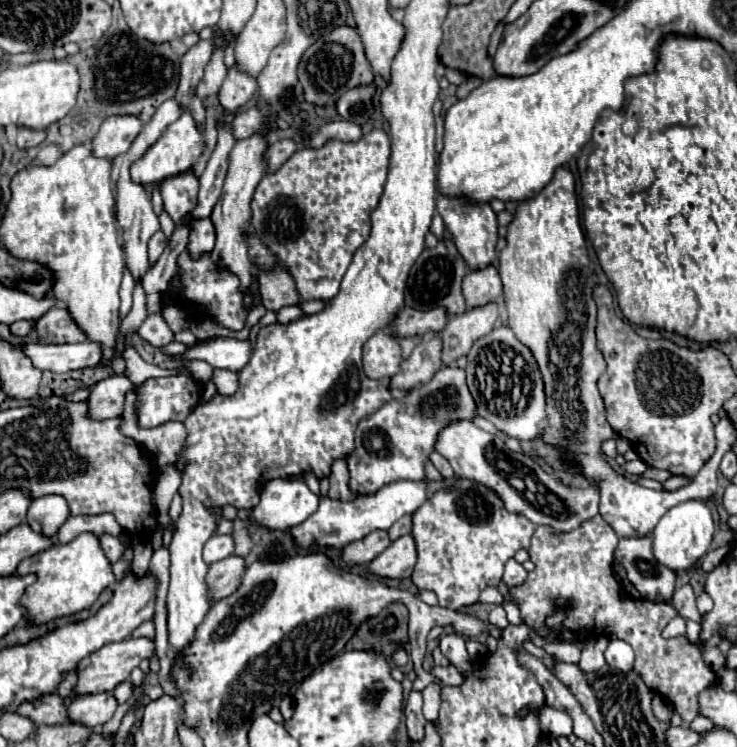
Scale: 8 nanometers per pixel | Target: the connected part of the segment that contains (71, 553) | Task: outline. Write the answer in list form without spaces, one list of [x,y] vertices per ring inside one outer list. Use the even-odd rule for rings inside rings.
[[[82,533],[70,543],[54,545],[42,553],[24,559],[16,573],[38,575],[38,581],[24,593],[24,607],[28,607],[28,615],[34,623],[46,623],[56,617],[78,613],[90,607],[106,587],[116,583],[112,561],[104,555],[100,547],[100,537],[94,533]]]

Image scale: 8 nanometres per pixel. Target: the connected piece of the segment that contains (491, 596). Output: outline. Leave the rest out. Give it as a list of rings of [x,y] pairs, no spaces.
[[[488,587],[488,589],[482,591],[482,595],[480,595],[478,601],[480,601],[480,603],[494,603],[494,605],[500,605],[504,599],[502,599],[502,593],[500,593],[498,589]]]

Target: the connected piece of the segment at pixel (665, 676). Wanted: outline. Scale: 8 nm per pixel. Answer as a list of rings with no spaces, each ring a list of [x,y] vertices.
[[[600,515],[582,521],[576,529],[566,531],[566,533],[558,533],[548,525],[540,525],[532,537],[532,551],[528,551],[530,561],[536,567],[520,587],[510,589],[510,595],[520,605],[522,621],[532,627],[540,627],[540,631],[544,631],[544,615],[548,615],[548,611],[564,609],[564,611],[568,611],[568,619],[564,623],[568,623],[570,631],[610,633],[612,639],[618,637],[618,639],[624,639],[626,643],[630,643],[636,651],[636,669],[634,671],[642,675],[644,683],[654,693],[658,693],[670,701],[670,705],[682,717],[684,723],[692,723],[698,717],[698,695],[716,683],[716,673],[704,663],[702,653],[690,645],[686,635],[678,635],[672,639],[662,637],[664,627],[674,617],[678,617],[678,611],[674,609],[672,603],[648,603],[644,599],[628,599],[624,595],[624,591],[620,589],[620,583],[616,581],[614,571],[612,571],[614,551],[616,551],[618,541],[620,541],[618,535],[612,531],[612,527],[608,527],[608,523]]]

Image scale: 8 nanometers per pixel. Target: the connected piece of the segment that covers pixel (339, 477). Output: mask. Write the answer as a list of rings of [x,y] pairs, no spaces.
[[[334,459],[328,479],[330,479],[330,489],[328,489],[330,499],[352,499],[354,497],[354,493],[348,489],[348,467],[344,459]]]

